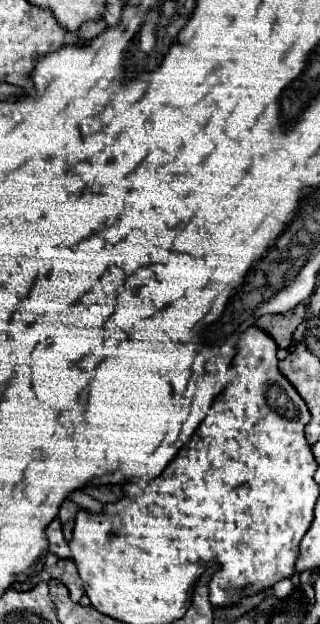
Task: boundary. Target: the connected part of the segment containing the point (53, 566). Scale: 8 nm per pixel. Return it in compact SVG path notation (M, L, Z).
M49 553L47 559L45 559L45 567L41 571L41 579L61 581L69 589L69 597L75 603L79 603L79 599L83 597L83 581L77 573L73 559L59 559L53 553Z

